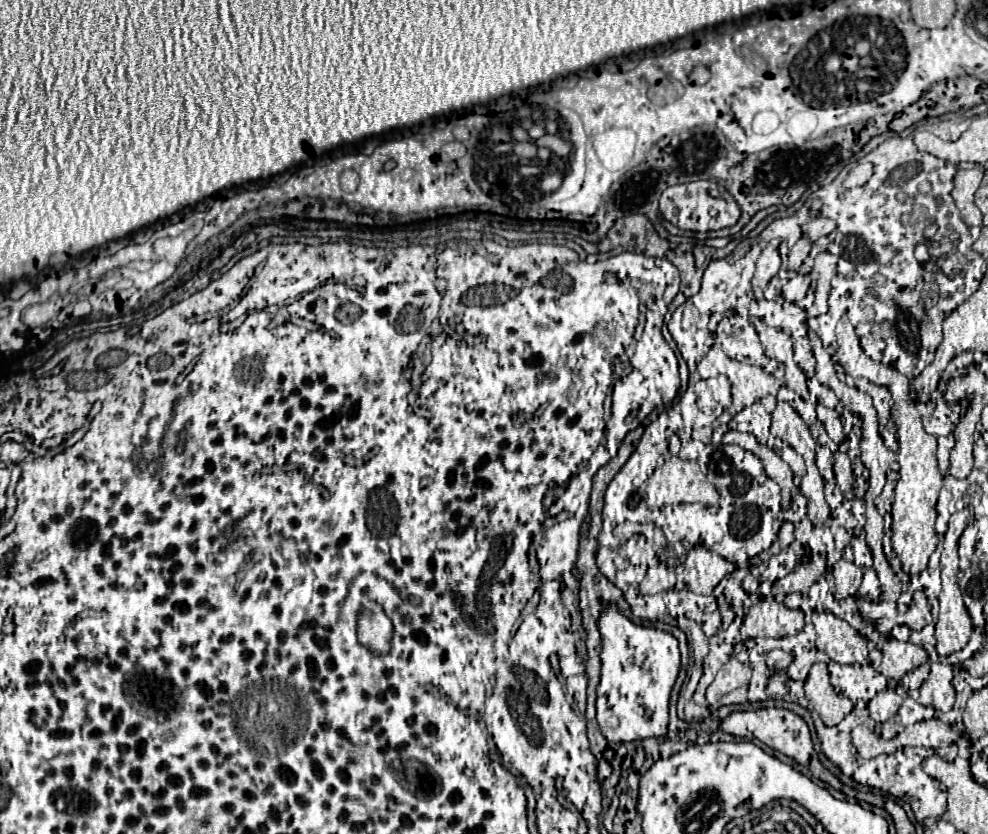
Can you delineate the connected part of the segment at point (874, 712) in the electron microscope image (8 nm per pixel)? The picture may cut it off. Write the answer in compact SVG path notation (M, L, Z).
M879 693L877 694L867 705L870 717L874 719L875 722L882 723L886 722L892 718L900 705L903 703L908 703L909 694L905 695L906 701L902 701L902 697L894 697L898 695L896 693Z

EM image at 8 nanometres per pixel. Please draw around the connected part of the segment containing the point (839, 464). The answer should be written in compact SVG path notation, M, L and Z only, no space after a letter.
M838 451L834 453L834 475L836 475L836 485L840 487L842 493L848 493L852 489L852 463L850 457L846 455L846 451Z

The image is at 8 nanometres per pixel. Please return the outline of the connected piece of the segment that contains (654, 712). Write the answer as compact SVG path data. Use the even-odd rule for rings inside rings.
M612 601L602 603L596 621L598 621L598 631L602 635L602 649L600 649L602 669L600 669L598 701L596 701L596 717L602 735L608 741L634 741L634 739L665 736L668 732L670 691L674 687L680 669L678 641L666 631L658 633L654 627L632 623Z

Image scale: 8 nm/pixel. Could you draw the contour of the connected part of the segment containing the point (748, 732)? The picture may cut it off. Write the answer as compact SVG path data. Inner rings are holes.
M758 709L758 711L744 711L744 713L732 713L730 717L726 717L720 725L726 733L734 735L734 737L744 737L744 739L758 739L762 743L766 743L770 749L776 749L780 753L784 753L786 757L794 759L796 763L800 763L802 767L810 769L810 773L814 777L818 777L820 781L832 785L834 789L842 789L842 781L836 779L826 767L822 767L822 763L818 761L818 755L814 751L814 745L812 745L812 739L810 739L810 729L806 725L806 721L788 711L788 709Z

